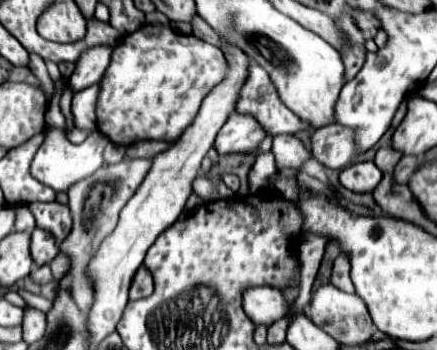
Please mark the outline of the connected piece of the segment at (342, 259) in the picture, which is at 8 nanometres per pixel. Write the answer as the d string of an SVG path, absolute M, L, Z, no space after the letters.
M340 254L334 262L334 272L332 272L332 284L344 292L354 292L354 284L350 280L350 256Z

